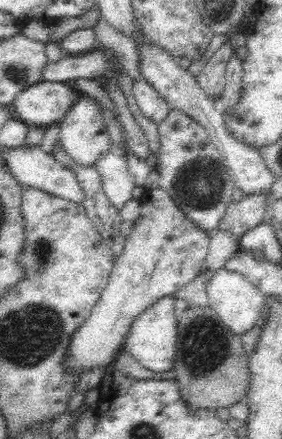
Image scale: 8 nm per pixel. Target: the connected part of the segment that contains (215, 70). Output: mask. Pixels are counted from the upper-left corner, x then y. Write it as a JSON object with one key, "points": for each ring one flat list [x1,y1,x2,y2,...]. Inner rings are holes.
{"points":[[225,43,207,60,197,75,198,84,214,100,223,98,226,86,226,67,234,56,230,43]]}

